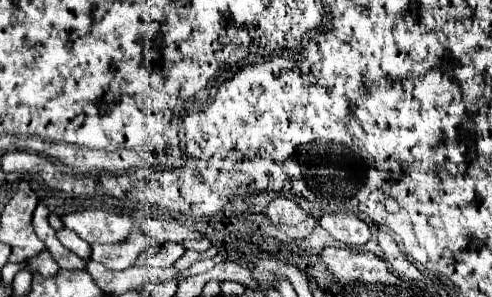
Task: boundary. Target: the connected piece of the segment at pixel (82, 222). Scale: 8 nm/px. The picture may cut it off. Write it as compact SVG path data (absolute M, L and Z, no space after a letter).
M86 208L62 216L66 228L74 230L88 244L122 242L130 236L134 220L126 214L116 214L108 208Z

